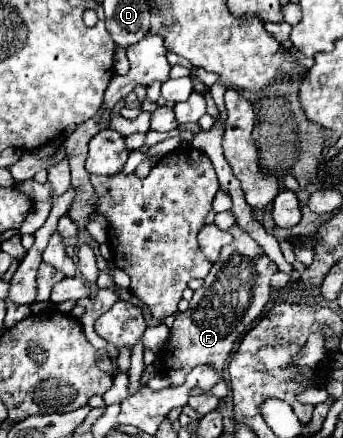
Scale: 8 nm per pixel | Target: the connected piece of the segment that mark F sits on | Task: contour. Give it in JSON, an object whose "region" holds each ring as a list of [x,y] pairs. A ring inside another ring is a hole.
{"region":[[[233,225],[229,233],[233,235],[233,241],[221,251],[221,259],[213,263],[209,275],[205,277],[205,285],[197,289],[189,301],[189,307],[197,309],[179,313],[171,327],[165,375],[173,381],[173,385],[181,385],[185,375],[197,365],[211,365],[221,371],[235,343],[239,343],[247,329],[257,323],[263,307],[269,301],[269,281],[277,271],[277,265],[241,227]]]}

